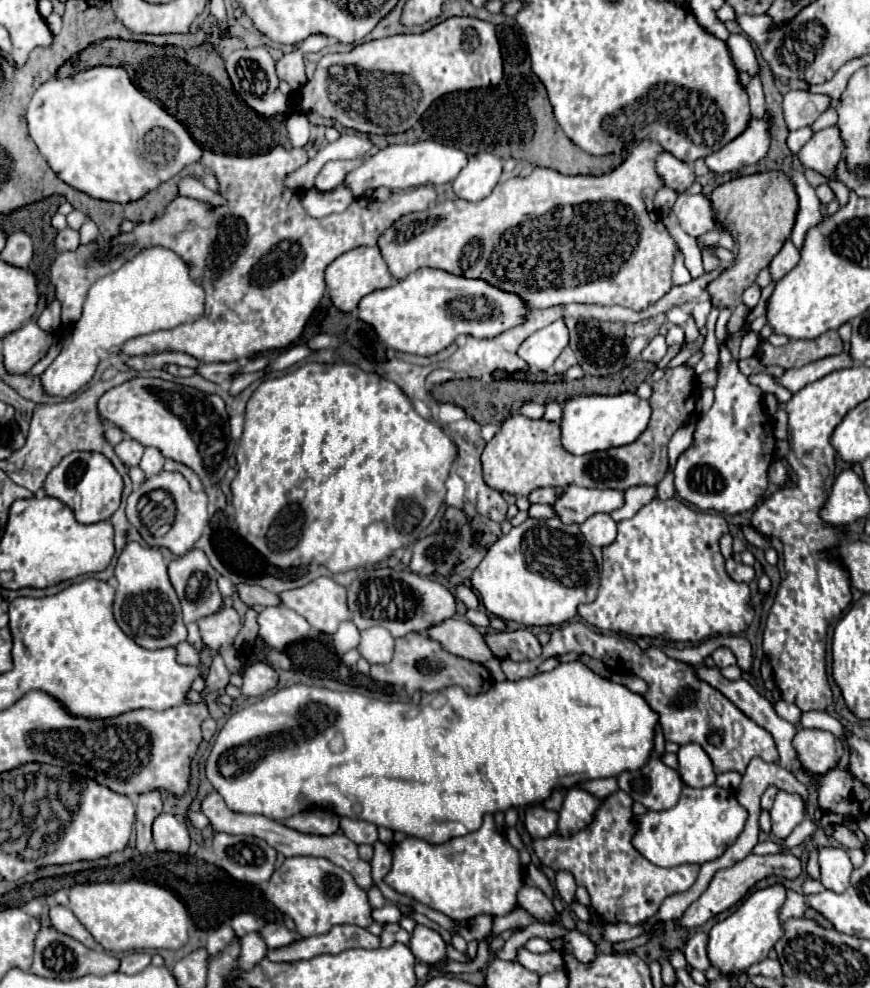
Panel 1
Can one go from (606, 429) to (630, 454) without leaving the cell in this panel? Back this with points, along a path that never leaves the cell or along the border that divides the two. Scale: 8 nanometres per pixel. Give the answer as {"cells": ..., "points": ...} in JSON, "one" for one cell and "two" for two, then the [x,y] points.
{"cells":"two","points":[[577,456],[593,454],[594,452],[608,450],[608,448],[631,444],[649,426],[650,418]]}

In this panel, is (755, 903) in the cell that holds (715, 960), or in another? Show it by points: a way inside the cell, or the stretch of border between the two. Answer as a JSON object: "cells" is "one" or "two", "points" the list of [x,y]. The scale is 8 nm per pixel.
{"cells":"one","points":[[720,948]]}

